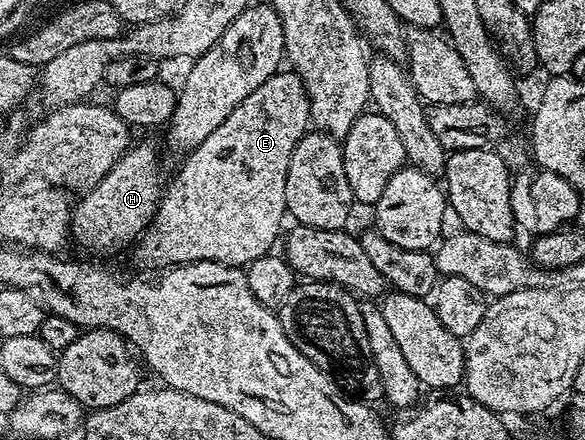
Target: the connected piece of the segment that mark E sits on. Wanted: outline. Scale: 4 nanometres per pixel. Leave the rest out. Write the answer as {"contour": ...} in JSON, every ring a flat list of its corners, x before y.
{"contour":[[279,71,260,87,255,87,195,151,184,158,181,170,162,192,157,213,148,229,136,242,137,257,149,271,164,271,188,261,218,261,224,265,248,267,255,259,267,255,282,236,281,224,287,221,287,167,291,151,310,132,309,96,301,78,292,71]]}

